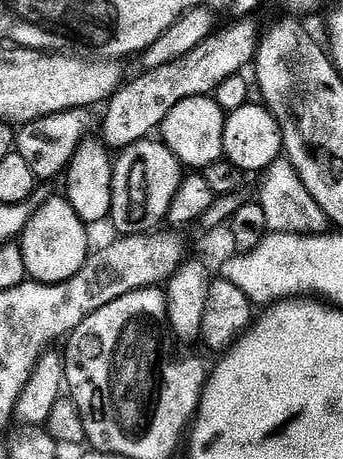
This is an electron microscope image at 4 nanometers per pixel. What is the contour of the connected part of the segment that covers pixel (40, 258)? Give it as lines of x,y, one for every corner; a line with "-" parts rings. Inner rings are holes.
63,195
37,207
18,240
29,277
38,284
60,284
74,278
90,255
88,232

